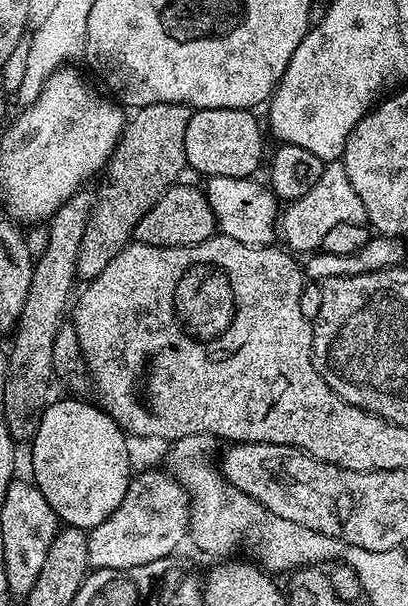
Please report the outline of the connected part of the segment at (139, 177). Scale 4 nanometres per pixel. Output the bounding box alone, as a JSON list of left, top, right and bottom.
[76,103,191,283]

